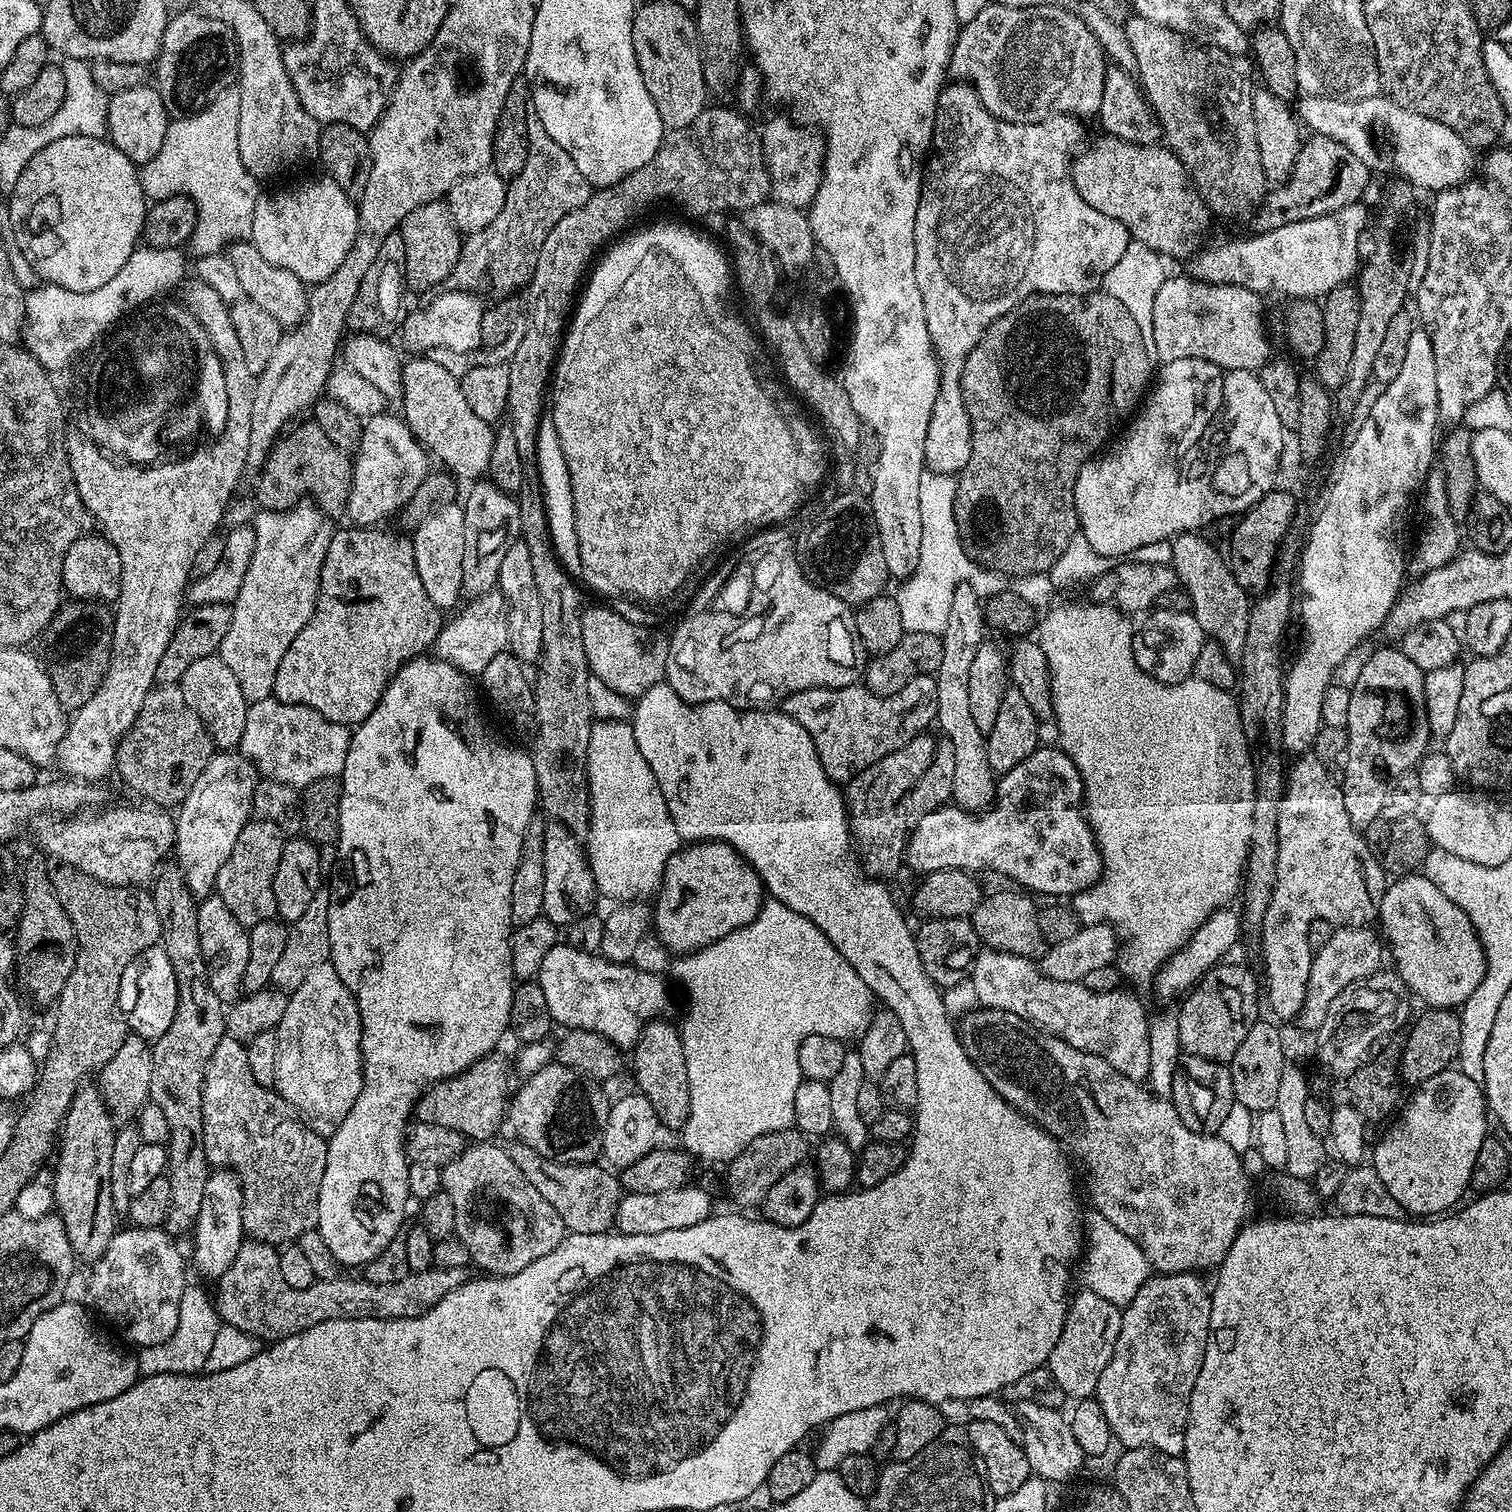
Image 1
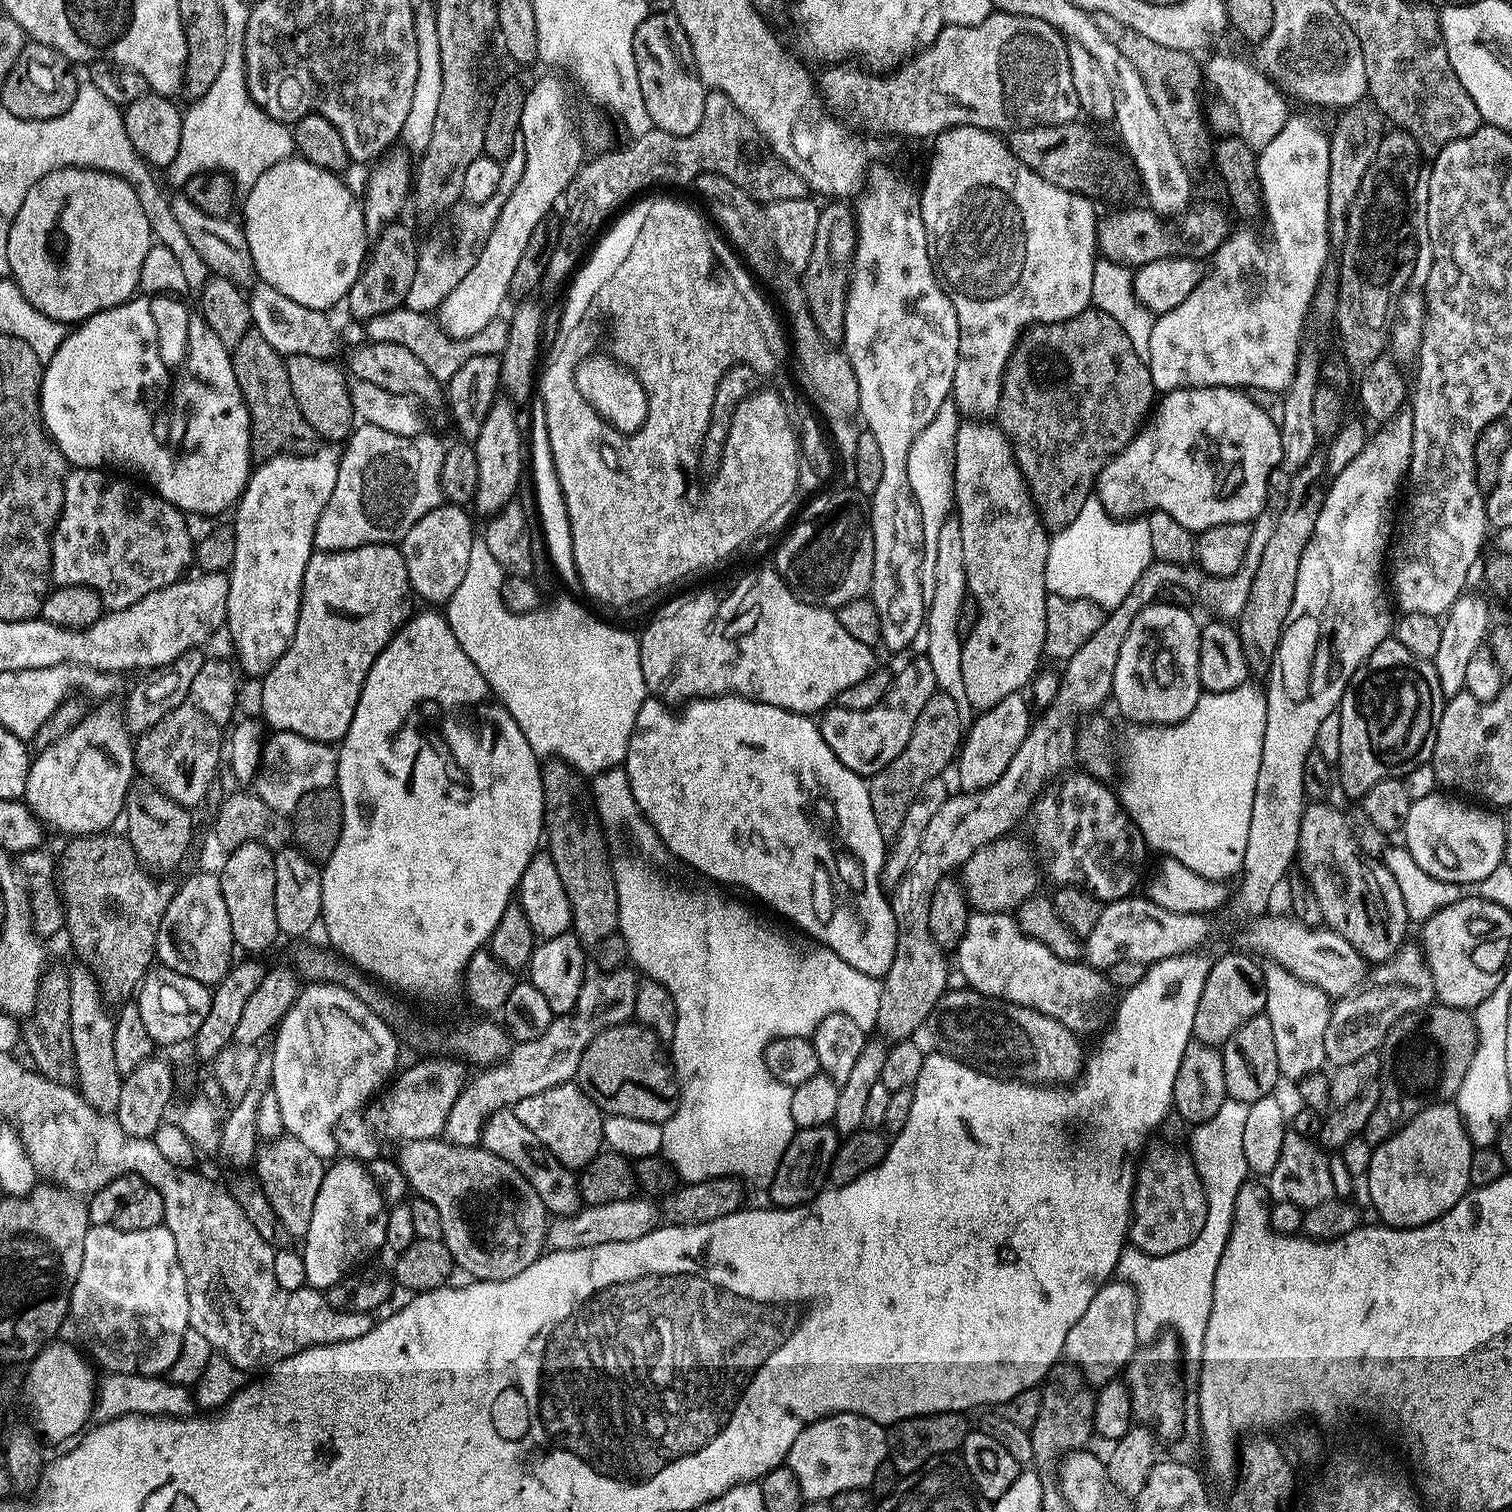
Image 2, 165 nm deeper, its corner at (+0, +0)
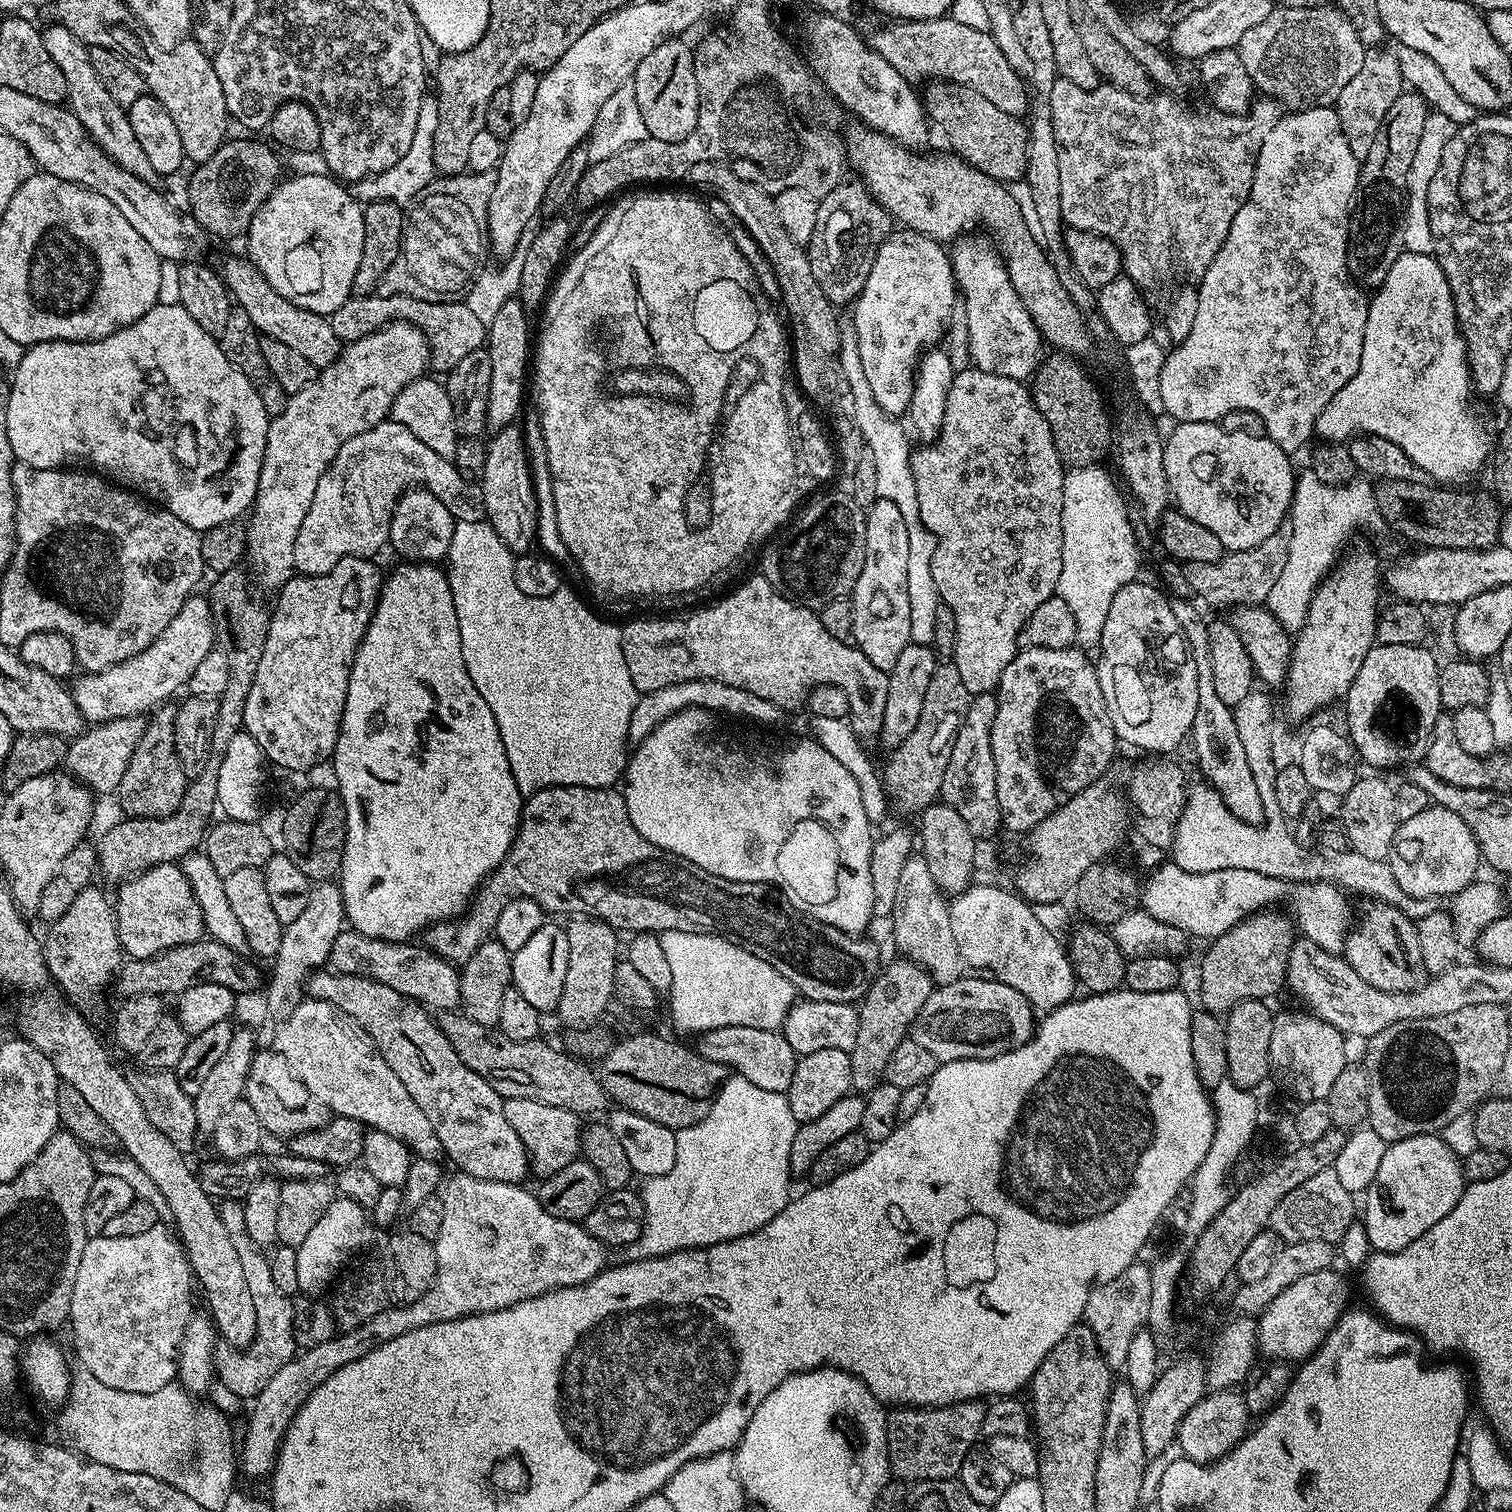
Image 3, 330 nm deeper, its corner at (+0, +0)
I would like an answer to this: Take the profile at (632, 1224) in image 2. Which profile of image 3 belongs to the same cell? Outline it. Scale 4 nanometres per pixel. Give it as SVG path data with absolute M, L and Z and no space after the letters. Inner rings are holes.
M456 1174L452 1181L442 1188L442 1227L438 1230L436 1245L436 1277L426 1294L412 1304L389 1306L384 1311L374 1314L366 1322L356 1328L341 1331L330 1337L321 1345L303 1349L293 1356L270 1382L251 1401L252 1413L248 1416L248 1429L244 1432L244 1445L238 1448L238 1468L248 1476L271 1477L276 1467L276 1454L284 1441L286 1430L296 1411L304 1405L306 1398L330 1374L334 1374L342 1366L365 1356L371 1348L375 1348L410 1330L418 1330L422 1326L437 1324L443 1320L457 1320L463 1316L475 1316L477 1312L493 1312L514 1306L518 1302L528 1300L531 1296L540 1296L543 1292L552 1292L555 1288L573 1288L576 1284L584 1284L604 1271L606 1261L604 1252L606 1245L587 1231L583 1223L574 1220L554 1218L554 1214L546 1214L540 1204L540 1197L535 1191L527 1192L520 1184L503 1184L497 1180L475 1180L472 1176Z

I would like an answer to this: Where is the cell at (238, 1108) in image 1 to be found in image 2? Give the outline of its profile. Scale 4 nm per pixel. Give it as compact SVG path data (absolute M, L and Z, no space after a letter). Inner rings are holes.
M281 1138L259 1149L254 1161L258 1187L266 1194L270 1206L274 1206L274 1214L278 1214L286 1226L289 1237L302 1238L306 1234L310 1218L314 1215L314 1198L318 1198L318 1186L322 1186L325 1171L325 1161L310 1154L310 1150L297 1140Z

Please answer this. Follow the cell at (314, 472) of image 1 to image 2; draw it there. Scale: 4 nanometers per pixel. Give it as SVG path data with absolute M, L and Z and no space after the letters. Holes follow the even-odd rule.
M255 330L248 331L242 342L238 342L238 346L231 349L230 355L234 366L234 378L238 378L238 386L242 390L242 398L250 414L253 453L257 457L267 458L282 452L303 454L313 451L317 447L318 437L314 426L310 426L310 422L302 418L298 402L294 402L294 394L290 391L290 378L286 374L285 357L280 356L278 350L274 350L274 346L270 346L270 342L266 342L266 338L262 338L262 334L258 334Z

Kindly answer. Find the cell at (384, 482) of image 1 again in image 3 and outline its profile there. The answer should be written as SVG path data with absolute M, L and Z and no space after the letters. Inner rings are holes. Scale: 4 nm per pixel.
M389 418L362 434L354 434L340 447L326 474L322 474L318 490L314 490L314 502L310 502L294 542L295 571L301 576L317 576L338 566L344 556L375 557L375 552L389 543L390 522L401 494L418 487L434 494L456 521L485 519L479 483L458 474L449 457L430 450L406 426Z

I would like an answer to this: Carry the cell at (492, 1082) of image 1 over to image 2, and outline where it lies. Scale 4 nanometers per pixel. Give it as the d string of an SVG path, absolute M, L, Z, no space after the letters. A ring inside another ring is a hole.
M420 1058L417 1064L412 1064L404 1073L401 1071L363 1109L363 1116L368 1120L370 1128L376 1136L388 1140L400 1140L407 1142L410 1140L435 1140L443 1137L446 1118L450 1118L450 1110L458 1098L458 1094L464 1089L466 1083L465 1065L455 1058Z

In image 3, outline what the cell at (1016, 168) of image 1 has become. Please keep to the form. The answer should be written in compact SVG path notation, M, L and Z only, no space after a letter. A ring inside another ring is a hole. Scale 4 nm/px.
M953 251L950 256L958 296L966 306L969 358L983 372L1024 382L1042 363L1042 337L1038 326L1030 318L1030 310L1026 310L1022 298L1018 298L1018 290L1014 290L1010 282L1008 265L995 251L992 252L972 252L963 256Z

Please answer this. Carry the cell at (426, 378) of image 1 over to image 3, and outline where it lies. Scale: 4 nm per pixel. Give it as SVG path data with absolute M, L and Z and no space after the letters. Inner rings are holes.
M230 257L222 267L222 279L228 288L228 295L239 308L246 310L250 322L254 322L261 336L278 338L278 342L291 346L318 370L330 366L340 355L342 344L336 339L331 319L314 314L314 310L302 310L302 306L294 306L294 302L282 298L282 294L278 294L278 290L266 282L266 278L252 265L251 260Z

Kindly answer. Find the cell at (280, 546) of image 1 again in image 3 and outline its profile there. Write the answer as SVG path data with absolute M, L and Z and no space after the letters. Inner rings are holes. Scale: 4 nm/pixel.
M404 320L389 322L377 332L366 334L366 338L345 343L336 360L330 366L319 369L312 381L302 390L291 393L284 409L269 419L266 450L258 474L256 500L246 520L248 530L246 560L247 563L252 563L250 572L257 585L260 583L264 588L278 590L292 577L294 542L298 538L302 518L306 518L306 510L310 510L310 502L314 502L314 490L318 490L322 474L326 474L330 462L334 462L340 447L350 442L354 434L362 434L389 419L394 398L398 398L400 391L410 381L419 380L425 375L429 364L428 343L422 330L418 330L413 324L407 324Z

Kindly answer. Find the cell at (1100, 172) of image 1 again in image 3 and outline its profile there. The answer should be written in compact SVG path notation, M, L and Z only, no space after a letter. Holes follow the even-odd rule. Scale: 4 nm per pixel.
M934 80L925 88L928 89L922 92L924 114L931 127L944 135L945 142L952 147L949 149L955 155L995 180L1020 182L1025 179L1028 126L1021 117L998 110L998 106L994 106L986 94L978 94L978 90L965 84Z

